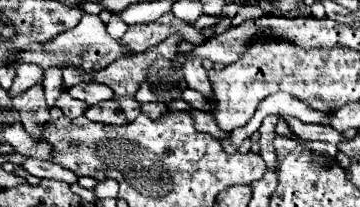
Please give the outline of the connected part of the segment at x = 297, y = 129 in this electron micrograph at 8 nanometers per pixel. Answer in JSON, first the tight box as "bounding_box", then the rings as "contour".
{"bounding_box":[284,117,344,145],"contour":[[[284,117],[284,121],[290,127],[290,131],[298,139],[304,139],[304,141],[326,141],[326,143],[338,145],[344,139],[344,135],[338,133],[330,125],[306,125],[300,119],[296,119],[296,117]]]}

